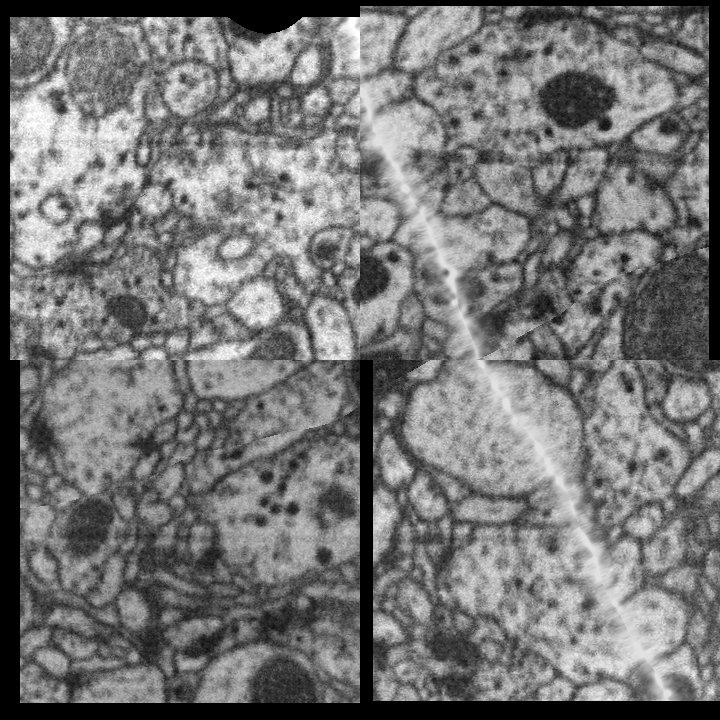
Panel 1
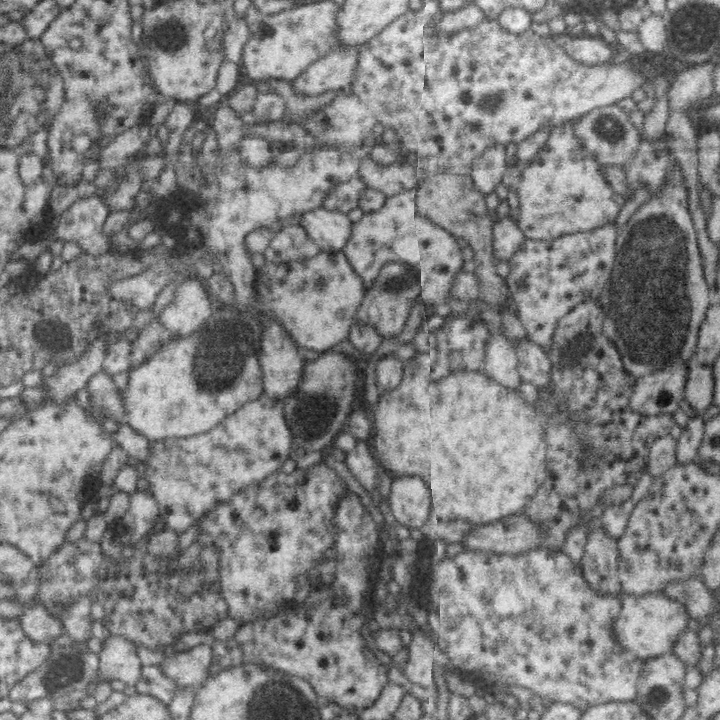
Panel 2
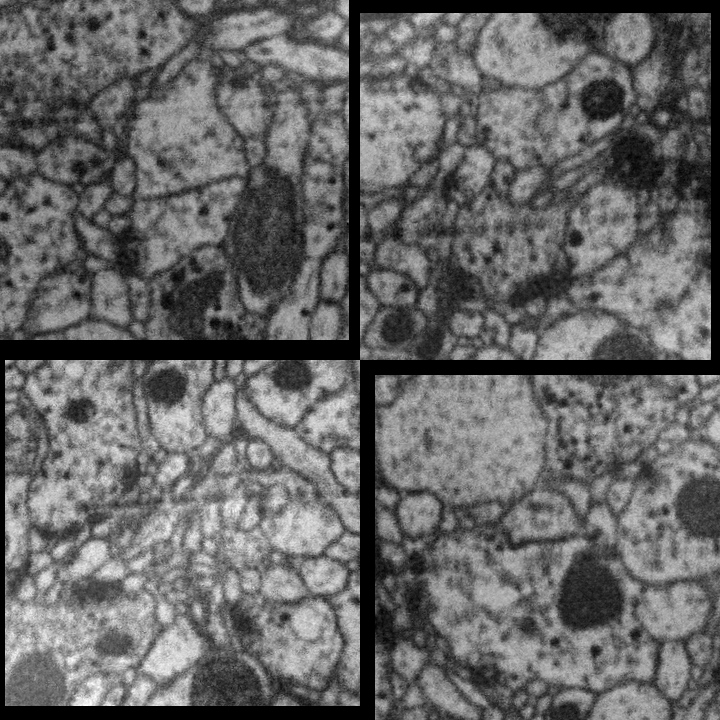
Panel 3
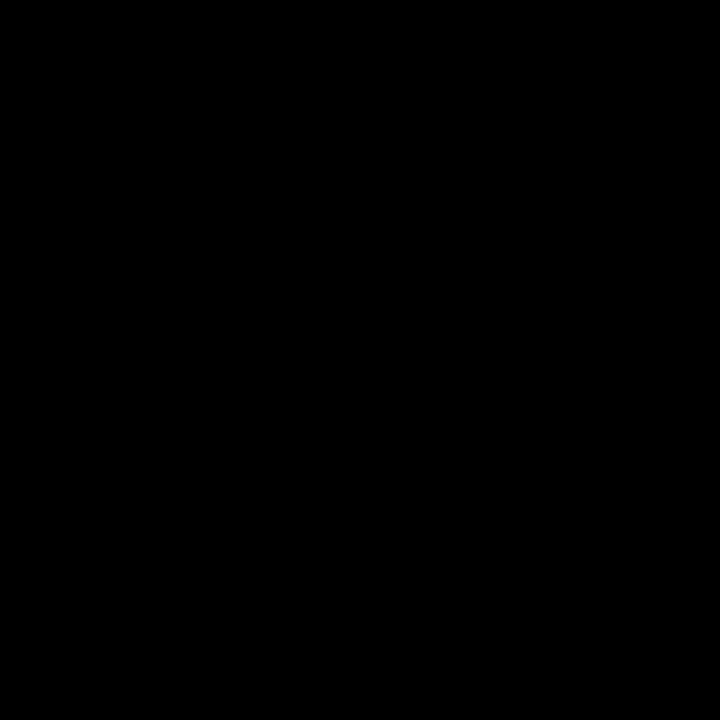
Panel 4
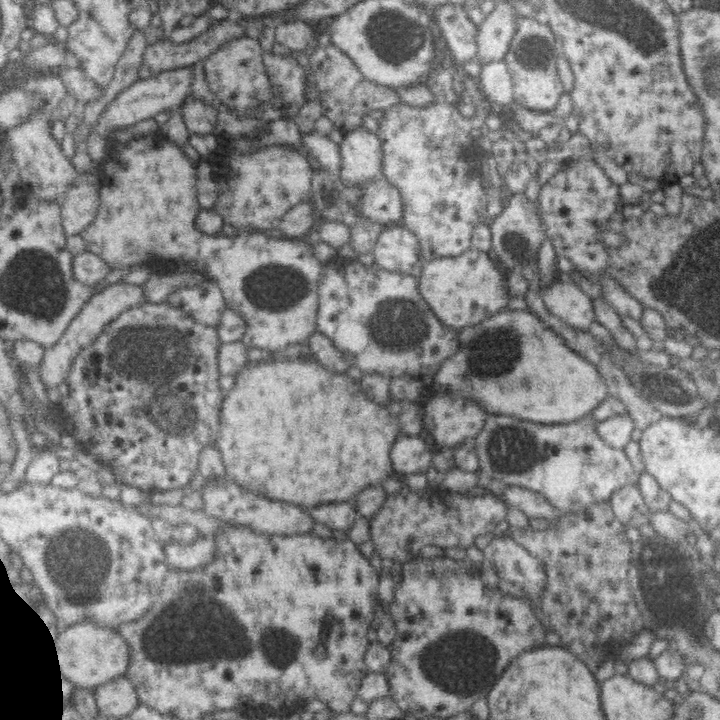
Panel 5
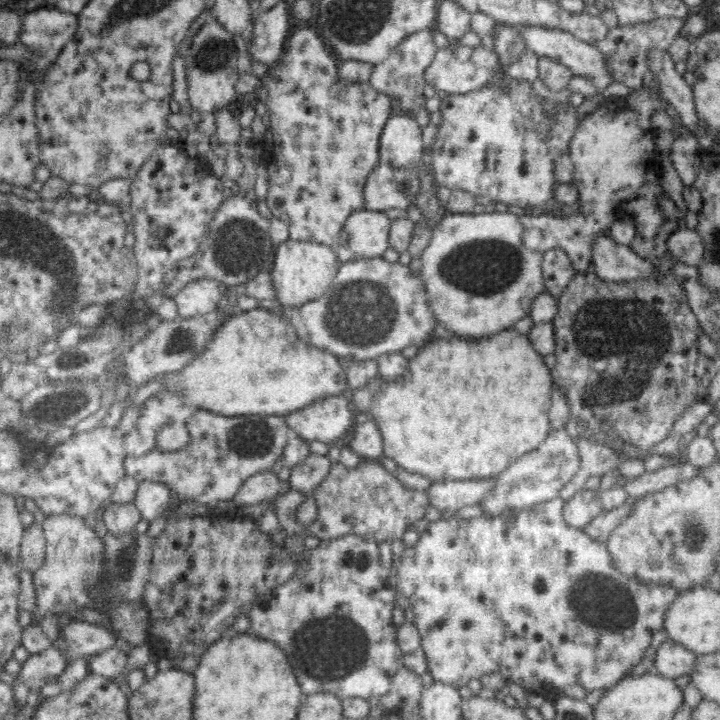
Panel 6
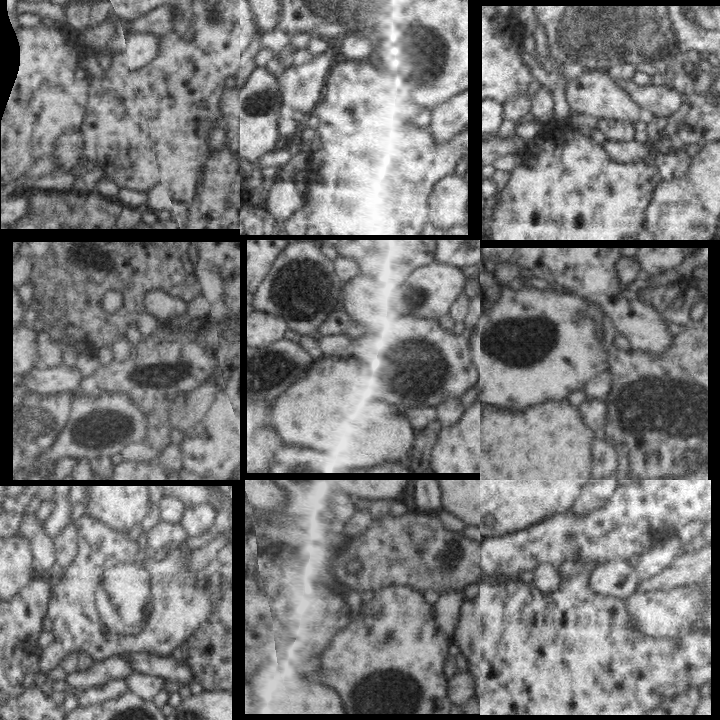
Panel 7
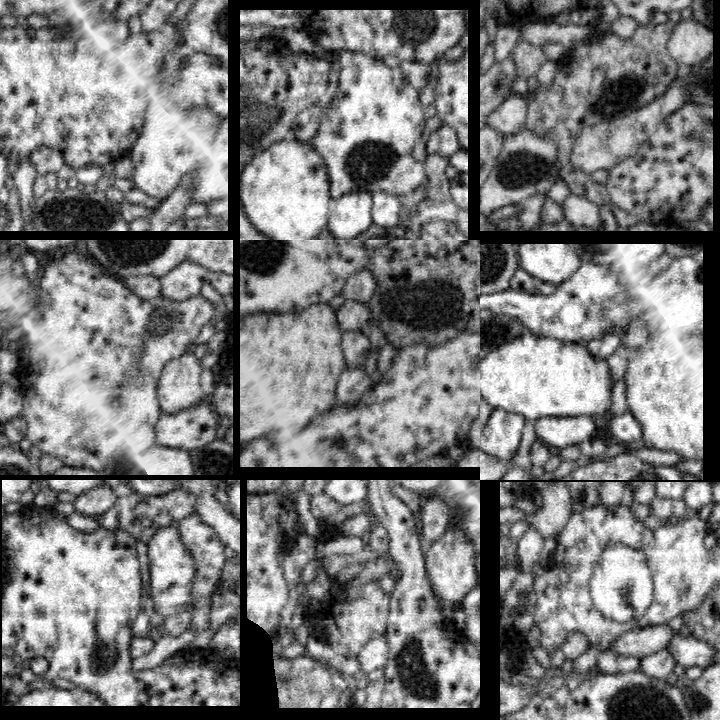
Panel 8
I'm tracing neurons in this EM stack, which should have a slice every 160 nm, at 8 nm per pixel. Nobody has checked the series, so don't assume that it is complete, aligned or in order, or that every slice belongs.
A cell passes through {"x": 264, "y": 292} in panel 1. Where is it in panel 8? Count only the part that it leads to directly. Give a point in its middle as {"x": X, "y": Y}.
{"x": 690, "y": 42}

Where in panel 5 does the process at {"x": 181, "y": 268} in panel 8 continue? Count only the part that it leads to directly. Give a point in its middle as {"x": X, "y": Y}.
{"x": 348, "y": 97}

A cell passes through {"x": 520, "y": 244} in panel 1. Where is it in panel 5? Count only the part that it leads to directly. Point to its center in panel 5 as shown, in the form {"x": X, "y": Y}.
{"x": 377, "y": 318}

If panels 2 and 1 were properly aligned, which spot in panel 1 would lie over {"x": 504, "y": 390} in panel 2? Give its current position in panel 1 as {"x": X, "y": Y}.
{"x": 550, "y": 368}

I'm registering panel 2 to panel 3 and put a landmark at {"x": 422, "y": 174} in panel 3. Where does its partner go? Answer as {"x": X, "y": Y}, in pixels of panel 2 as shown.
{"x": 86, "y": 515}

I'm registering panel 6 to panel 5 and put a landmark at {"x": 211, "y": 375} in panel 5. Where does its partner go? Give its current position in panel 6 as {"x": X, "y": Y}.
{"x": 552, "y": 354}

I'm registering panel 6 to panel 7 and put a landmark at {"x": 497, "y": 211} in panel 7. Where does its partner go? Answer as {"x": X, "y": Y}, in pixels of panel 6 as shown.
{"x": 438, "y": 138}

